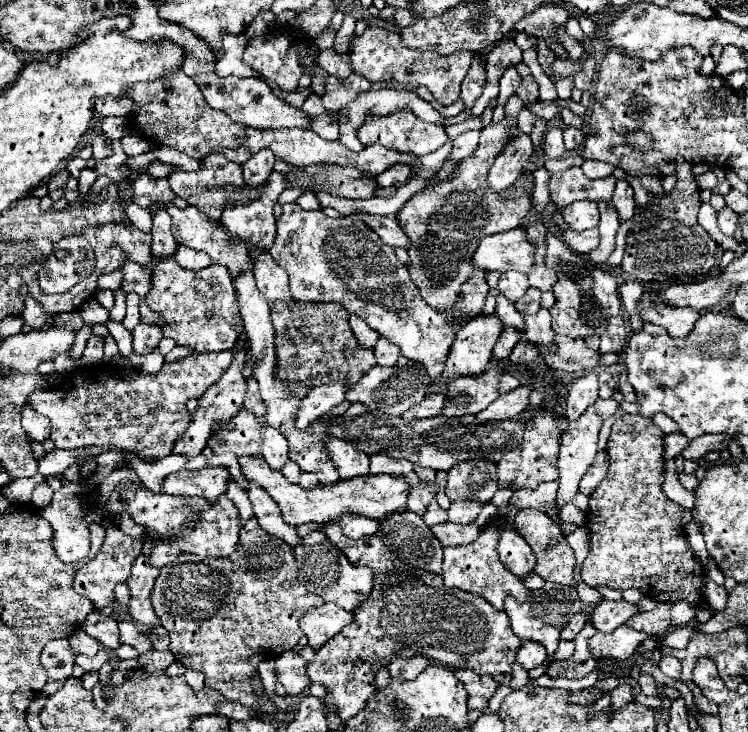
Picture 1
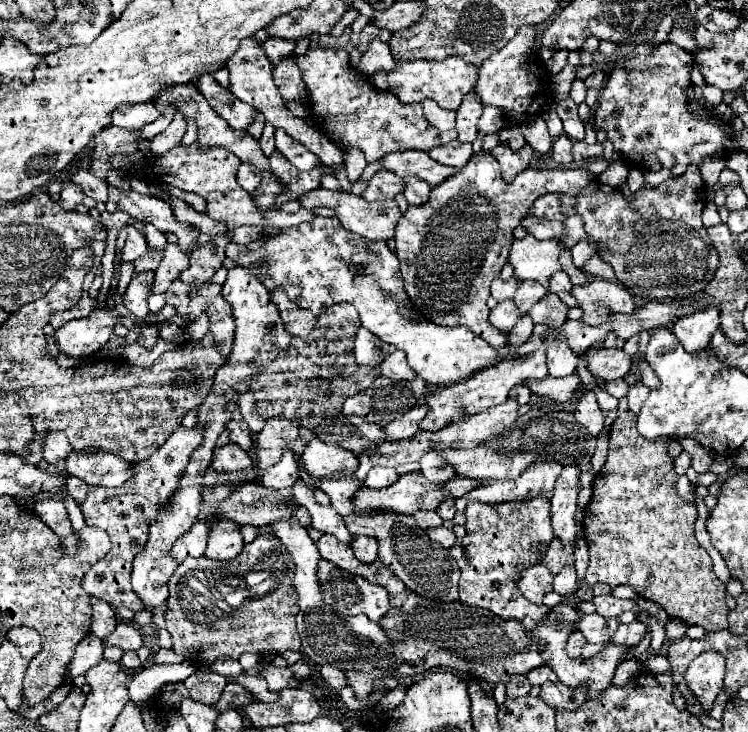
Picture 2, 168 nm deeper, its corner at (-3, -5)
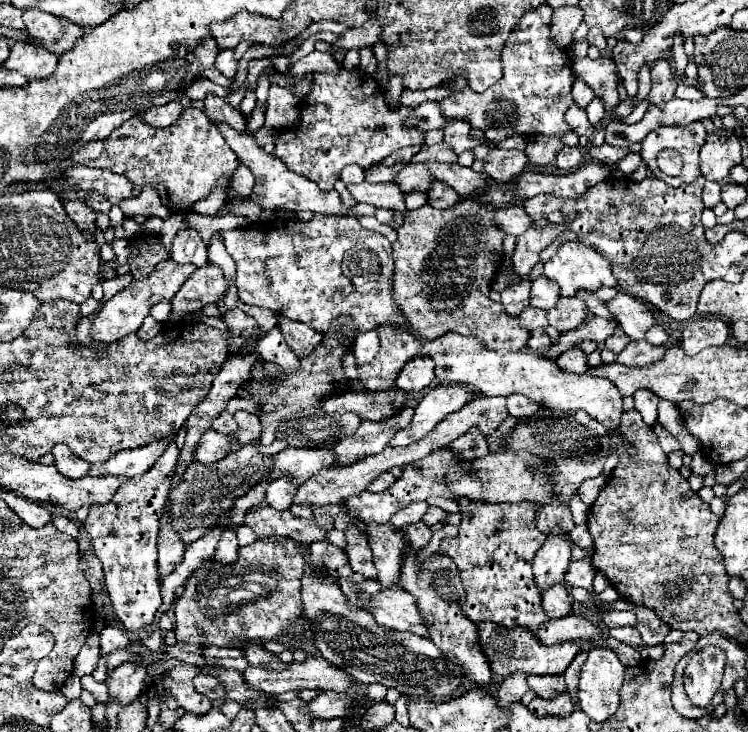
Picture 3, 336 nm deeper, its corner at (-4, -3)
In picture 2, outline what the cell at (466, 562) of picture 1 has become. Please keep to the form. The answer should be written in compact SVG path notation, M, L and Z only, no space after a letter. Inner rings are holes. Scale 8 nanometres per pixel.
M545 497L517 501L515 505L467 505L467 535L449 549L461 569L459 597L463 603L489 609L503 619L517 619L521 625L525 625L525 629L533 629L535 621L539 621L543 613L549 613L545 605L527 601L519 589L515 589L515 577L519 577L517 565L531 565L541 561L541 555L533 553L531 545L547 545L553 539L549 507L551 503Z

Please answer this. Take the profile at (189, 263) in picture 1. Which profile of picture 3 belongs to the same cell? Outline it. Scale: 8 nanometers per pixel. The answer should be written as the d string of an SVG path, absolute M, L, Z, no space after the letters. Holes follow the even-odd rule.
M208 263L188 277L188 283L172 299L172 309L176 313L196 313L208 303L218 303L226 295L226 289L228 283L222 271Z

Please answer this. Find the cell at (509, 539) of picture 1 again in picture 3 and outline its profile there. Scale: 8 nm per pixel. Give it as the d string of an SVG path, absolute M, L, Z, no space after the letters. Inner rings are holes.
M564 585L560 587L550 587L548 595L542 595L542 607L550 619L560 619L568 617L574 613L572 597L568 597L568 591Z

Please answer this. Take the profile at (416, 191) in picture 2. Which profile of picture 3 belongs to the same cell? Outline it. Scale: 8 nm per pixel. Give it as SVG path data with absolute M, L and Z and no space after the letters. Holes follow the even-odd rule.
M444 181L432 183L432 191L428 191L428 197L430 197L430 205L434 209L450 209L460 199L460 195L450 185L446 185Z

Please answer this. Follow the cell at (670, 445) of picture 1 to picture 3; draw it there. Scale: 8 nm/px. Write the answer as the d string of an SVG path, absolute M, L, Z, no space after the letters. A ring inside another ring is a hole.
M662 429L662 431L658 433L658 441L660 441L660 445L662 445L662 449L664 449L666 453L672 453L672 451L678 451L678 449L680 449L678 441L676 441L666 429Z

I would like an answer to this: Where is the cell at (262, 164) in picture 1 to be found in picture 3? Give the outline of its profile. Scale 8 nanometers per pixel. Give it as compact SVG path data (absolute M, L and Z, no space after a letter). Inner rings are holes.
M238 165L238 169L234 171L232 175L232 181L230 181L230 189L228 189L228 195L230 199L236 203L238 199L248 199L250 197L250 191L254 187L254 175L252 171L246 167L246 165Z

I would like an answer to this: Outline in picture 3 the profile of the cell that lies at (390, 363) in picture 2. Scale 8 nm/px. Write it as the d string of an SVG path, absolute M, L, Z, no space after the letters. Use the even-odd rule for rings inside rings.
M420 357L404 365L396 379L396 387L410 393L430 387L432 381L434 381L434 361L430 357Z

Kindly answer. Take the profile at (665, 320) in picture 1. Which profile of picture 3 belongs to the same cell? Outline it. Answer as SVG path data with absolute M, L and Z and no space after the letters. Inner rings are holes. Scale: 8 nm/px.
M704 317L704 319L696 319L692 321L686 329L684 329L684 339L682 339L682 349L686 355L696 355L698 351L702 351L704 347L710 345L724 345L730 329L722 319L712 319L712 317Z

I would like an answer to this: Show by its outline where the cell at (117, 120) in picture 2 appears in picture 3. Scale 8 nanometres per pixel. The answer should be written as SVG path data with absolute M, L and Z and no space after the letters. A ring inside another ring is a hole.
M170 101L162 107L152 107L148 111L144 111L144 121L146 123L152 123L152 125L158 125L158 127L170 127L172 123L178 121L182 113L182 103L180 101Z

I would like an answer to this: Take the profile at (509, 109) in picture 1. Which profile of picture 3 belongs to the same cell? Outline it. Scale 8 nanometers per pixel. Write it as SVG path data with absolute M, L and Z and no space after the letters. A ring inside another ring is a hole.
M492 147L484 159L484 173L488 177L492 177L494 181L500 183L508 183L512 181L516 175L522 173L524 165L526 165L526 155L524 151L518 149L498 149Z

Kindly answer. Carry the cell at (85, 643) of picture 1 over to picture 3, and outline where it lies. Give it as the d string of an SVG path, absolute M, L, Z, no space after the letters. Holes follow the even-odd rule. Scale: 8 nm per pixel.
M94 631L74 661L74 675L78 677L90 675L98 667L98 659L100 659L100 645L98 645L98 633Z

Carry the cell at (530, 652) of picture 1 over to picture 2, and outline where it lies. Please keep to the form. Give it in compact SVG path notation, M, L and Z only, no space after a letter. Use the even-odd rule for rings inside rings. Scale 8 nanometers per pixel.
M541 665L541 667L537 667L537 669L531 669L531 671L527 673L527 679L529 679L531 685L543 685L545 681L557 681L557 675L555 675L555 671L553 671L551 667Z

